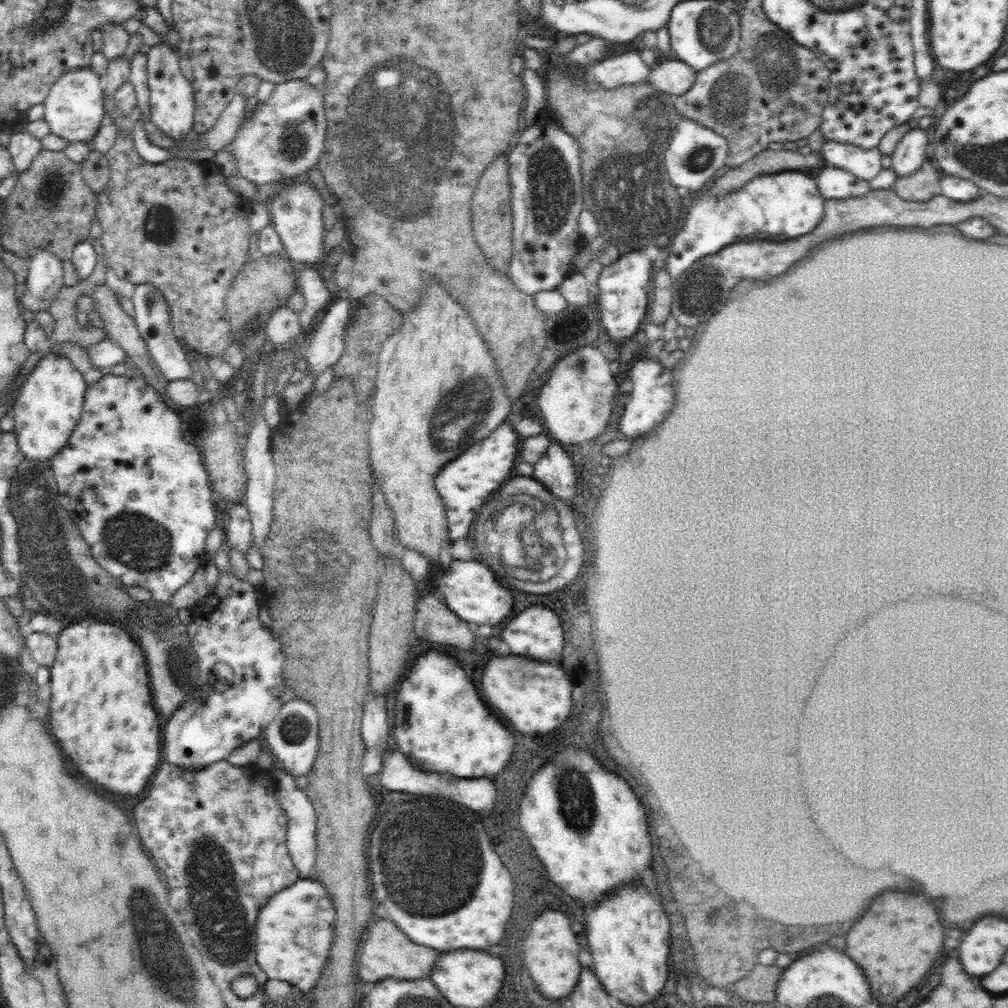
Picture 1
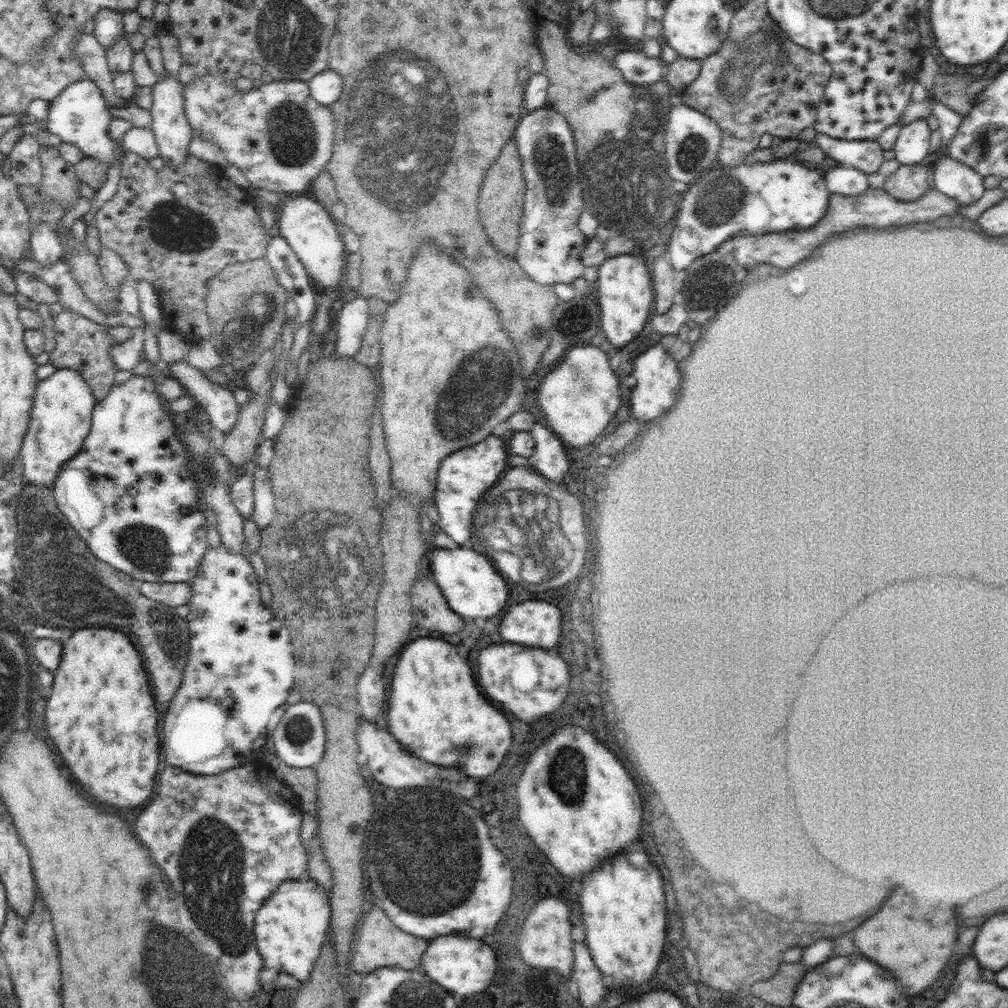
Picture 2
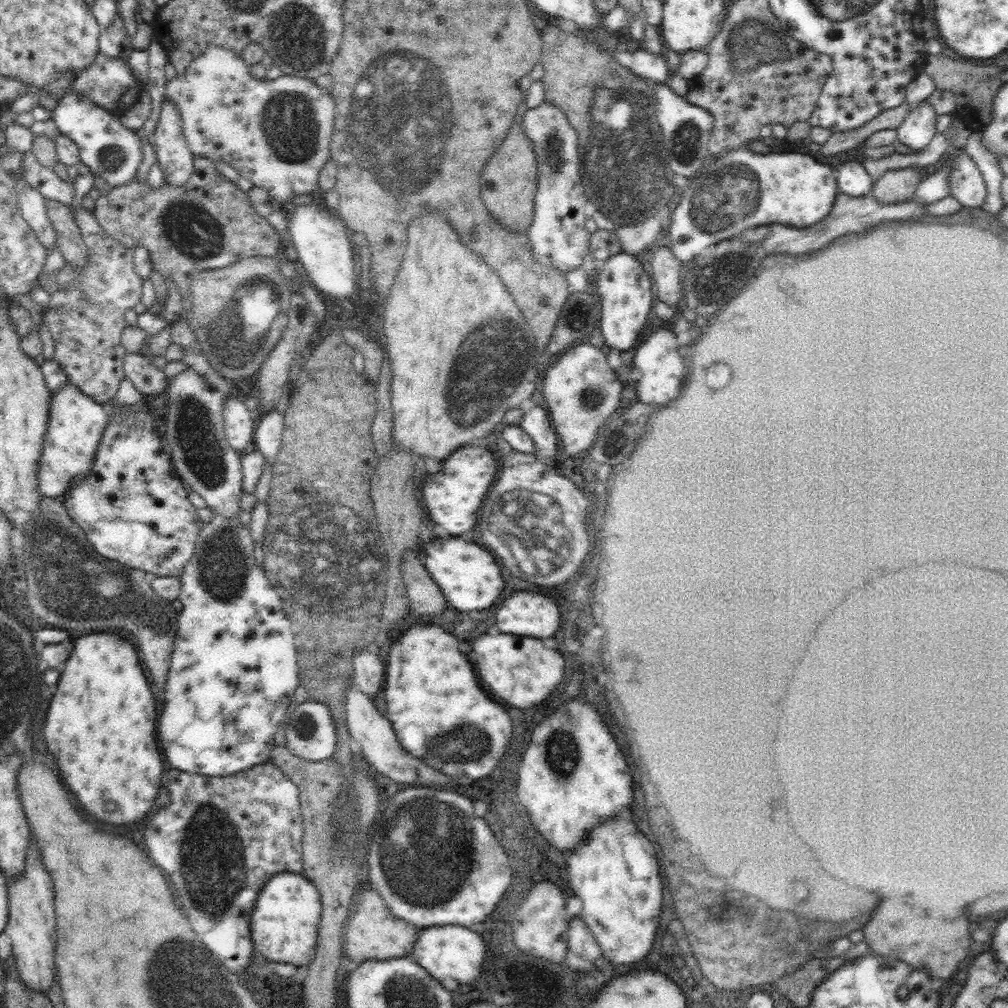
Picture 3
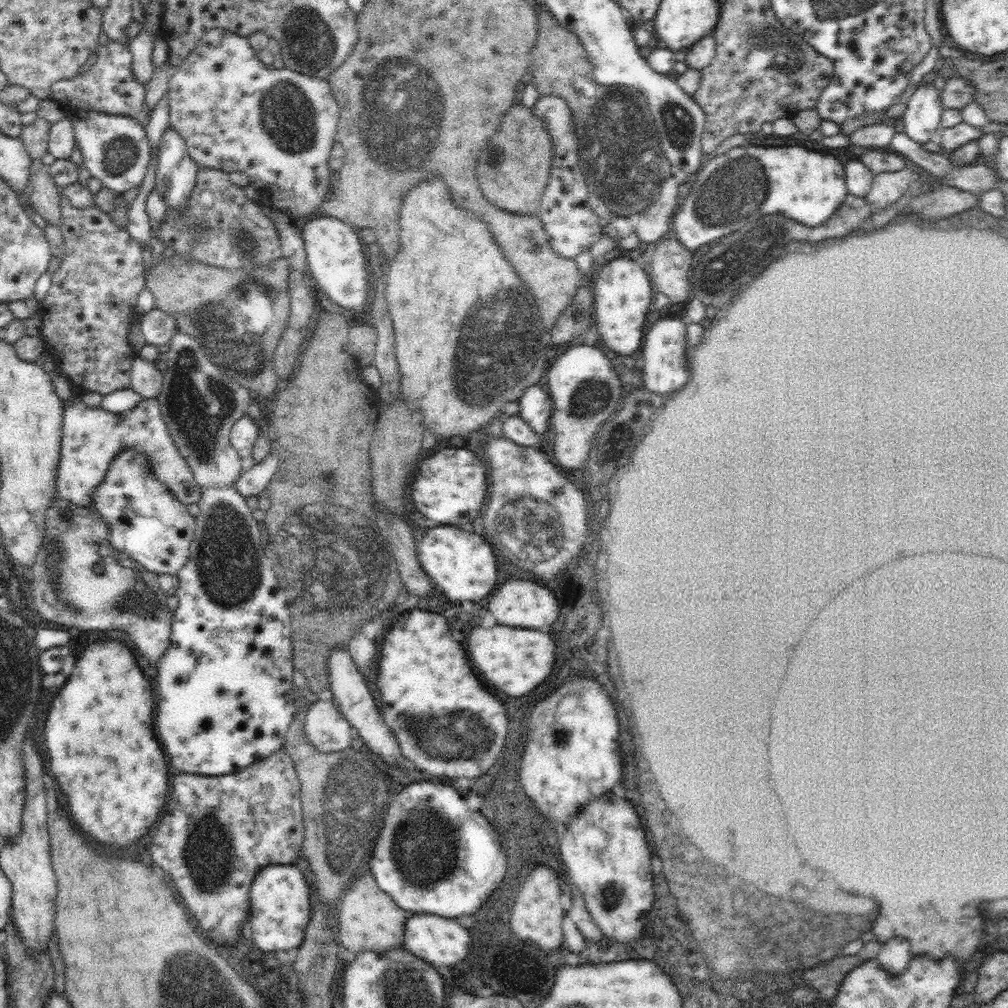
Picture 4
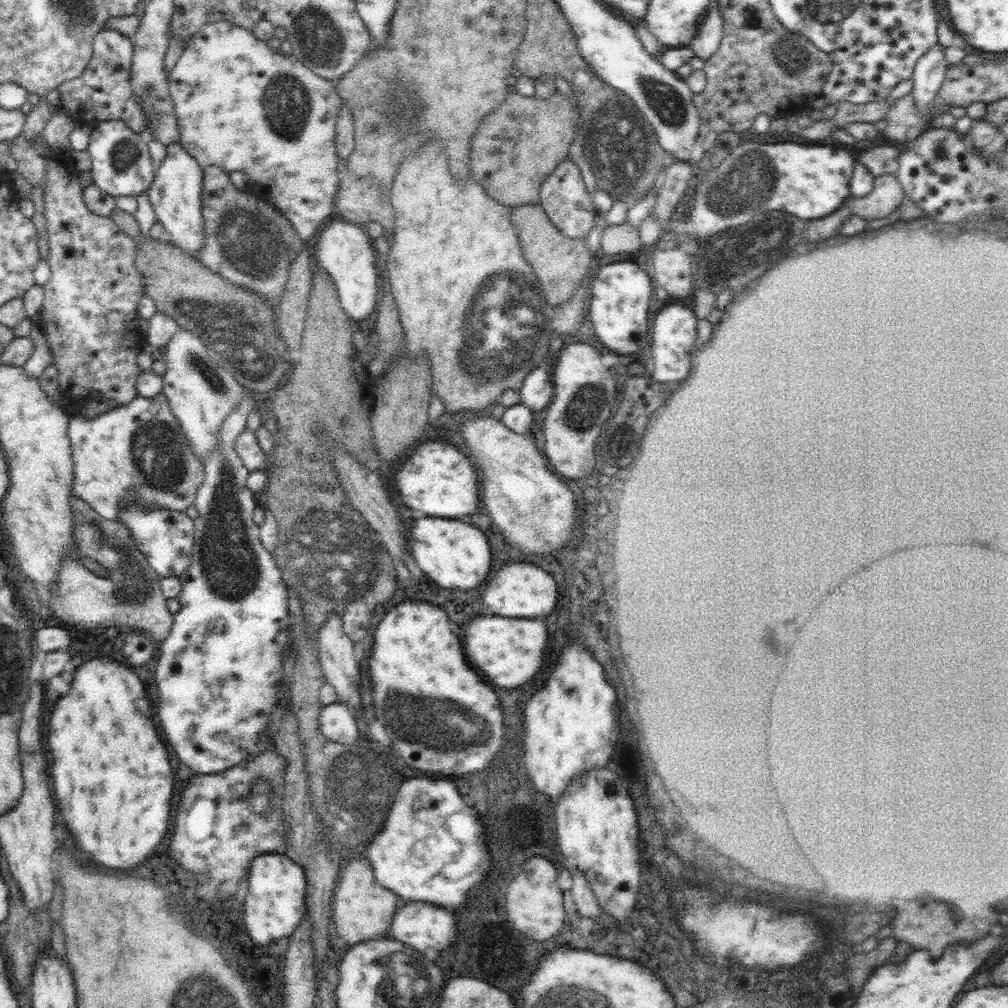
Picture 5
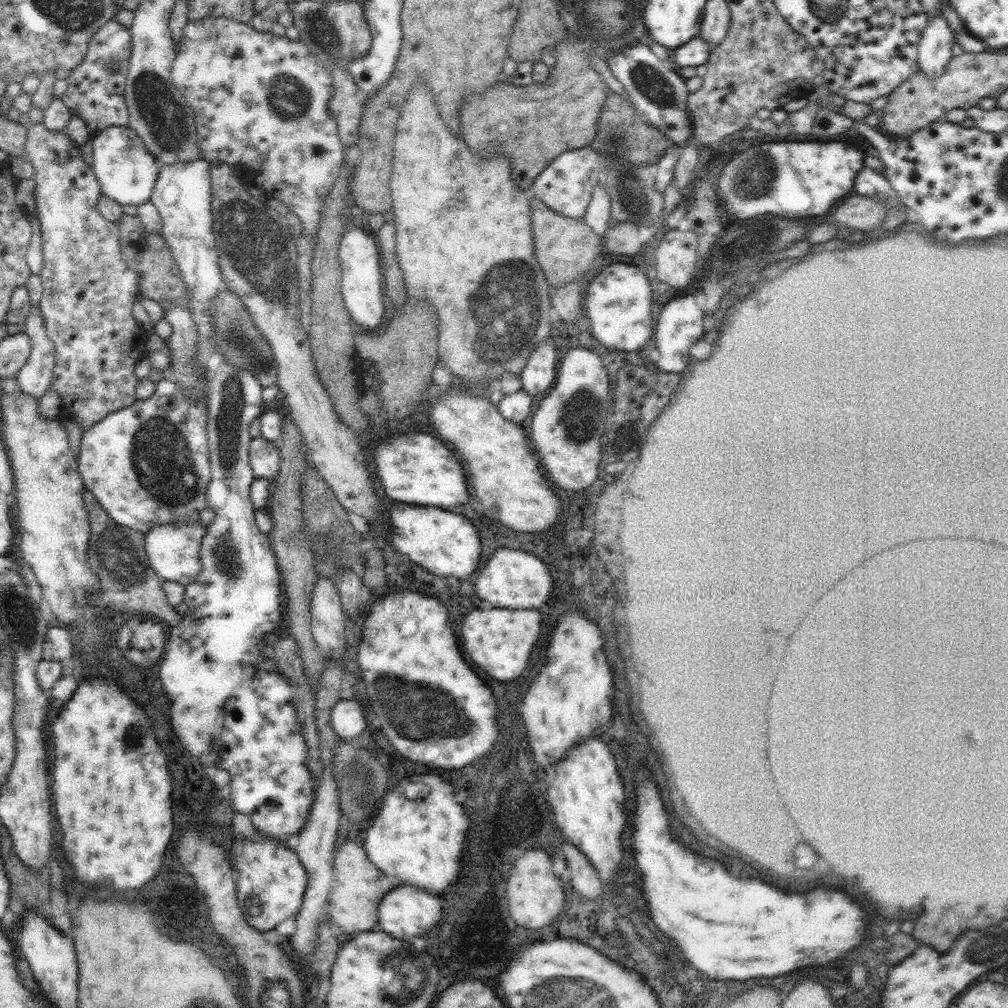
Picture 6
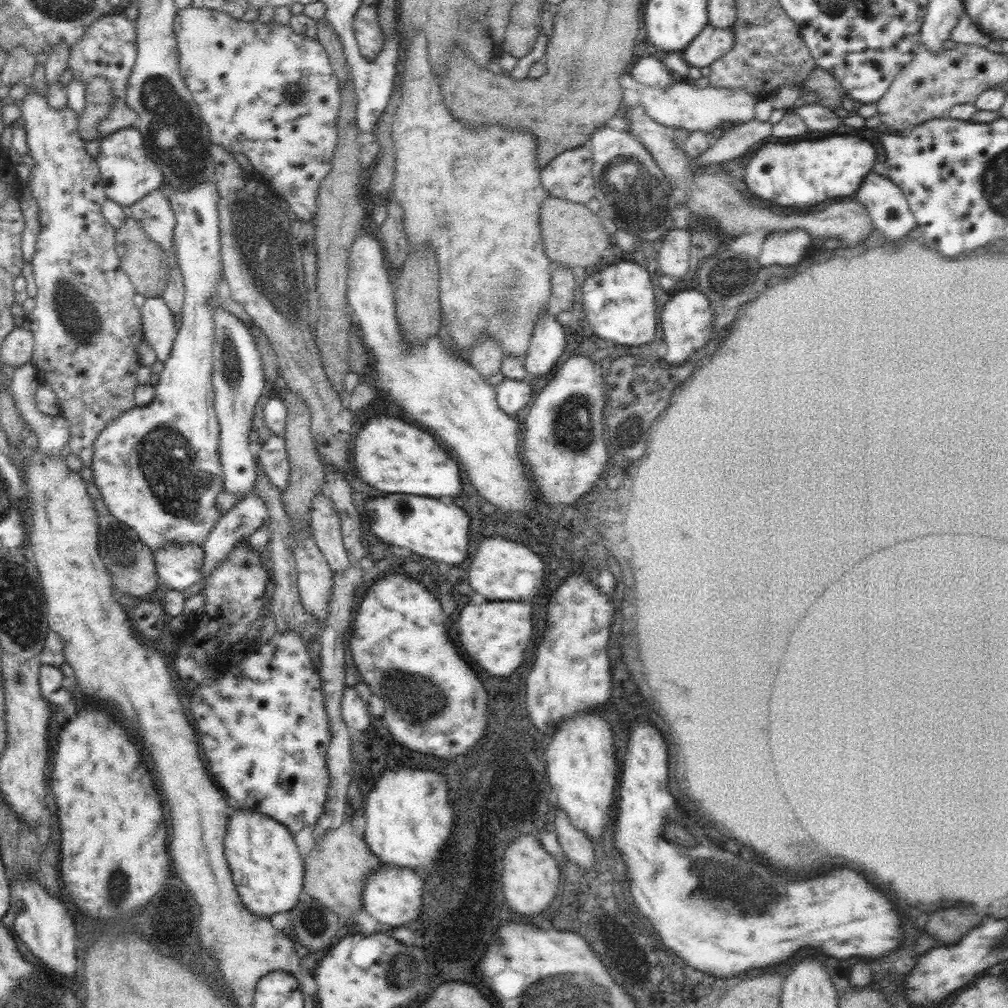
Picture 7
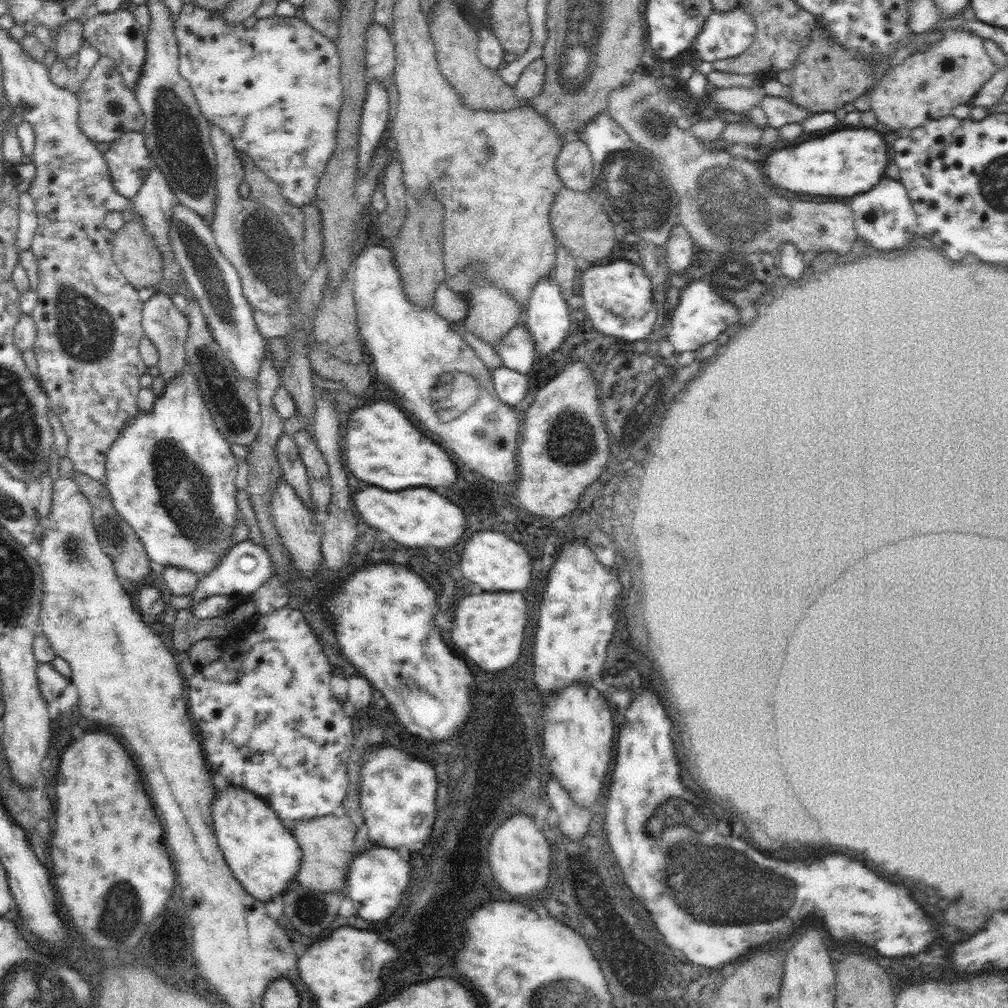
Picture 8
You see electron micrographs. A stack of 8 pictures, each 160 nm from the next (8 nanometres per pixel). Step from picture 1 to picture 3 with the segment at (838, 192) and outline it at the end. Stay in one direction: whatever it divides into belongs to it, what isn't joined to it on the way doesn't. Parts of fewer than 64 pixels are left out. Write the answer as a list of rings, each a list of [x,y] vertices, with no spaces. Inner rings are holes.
[[[858,158],[844,160],[835,177],[838,190],[853,197],[870,193],[874,183],[861,159]]]

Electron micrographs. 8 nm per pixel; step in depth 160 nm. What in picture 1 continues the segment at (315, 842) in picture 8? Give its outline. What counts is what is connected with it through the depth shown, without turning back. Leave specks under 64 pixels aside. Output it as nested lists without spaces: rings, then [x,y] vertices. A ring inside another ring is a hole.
[[[381,913],[381,919],[374,925],[368,926],[365,935],[361,938],[360,949],[356,954],[355,972],[363,982],[376,983],[383,978],[418,980],[431,976],[439,953],[436,949],[412,942],[402,930]]]

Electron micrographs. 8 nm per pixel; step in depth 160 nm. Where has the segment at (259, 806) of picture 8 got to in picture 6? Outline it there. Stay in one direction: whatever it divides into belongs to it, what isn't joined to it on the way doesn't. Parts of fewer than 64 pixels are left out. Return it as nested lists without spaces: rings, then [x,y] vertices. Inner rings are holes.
[[[260,832],[256,835],[260,835],[260,841],[254,841],[254,836],[238,836],[234,839],[234,842],[242,842],[242,855],[234,855],[232,849],[232,864],[238,905],[243,918],[260,932],[268,932],[274,930],[288,916],[295,916],[300,912],[307,887],[307,872],[289,841]]]

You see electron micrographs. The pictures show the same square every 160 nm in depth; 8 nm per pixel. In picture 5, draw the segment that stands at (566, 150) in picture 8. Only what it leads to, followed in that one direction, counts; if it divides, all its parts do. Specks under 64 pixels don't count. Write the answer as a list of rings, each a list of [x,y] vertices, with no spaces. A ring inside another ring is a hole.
[[[569,158],[562,161],[541,184],[540,205],[548,218],[566,236],[574,239],[587,237],[596,226],[593,196],[586,190],[580,169]]]

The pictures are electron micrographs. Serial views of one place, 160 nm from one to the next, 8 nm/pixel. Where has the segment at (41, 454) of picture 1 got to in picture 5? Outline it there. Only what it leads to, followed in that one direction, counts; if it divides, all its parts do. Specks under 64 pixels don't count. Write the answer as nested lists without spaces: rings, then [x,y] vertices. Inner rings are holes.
[[[163,392],[154,398],[137,396],[132,402],[95,418],[78,415],[70,419],[67,433],[73,449],[73,494],[87,502],[102,518],[111,521],[119,521],[119,508],[124,503],[141,501],[157,509],[186,511],[195,504],[197,492],[205,479],[205,465],[194,456],[181,428]]]

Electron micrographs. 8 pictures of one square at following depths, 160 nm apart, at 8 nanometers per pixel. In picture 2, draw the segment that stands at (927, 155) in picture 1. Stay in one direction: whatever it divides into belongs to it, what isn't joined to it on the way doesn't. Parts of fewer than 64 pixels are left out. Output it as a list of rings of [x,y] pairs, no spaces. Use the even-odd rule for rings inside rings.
[[[919,118],[904,125],[894,145],[895,158],[900,165],[917,165],[930,153],[931,130],[926,119]]]

